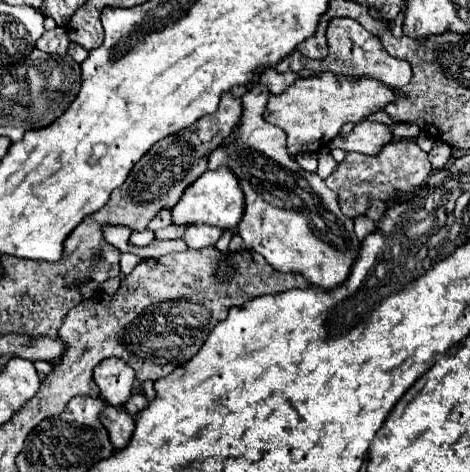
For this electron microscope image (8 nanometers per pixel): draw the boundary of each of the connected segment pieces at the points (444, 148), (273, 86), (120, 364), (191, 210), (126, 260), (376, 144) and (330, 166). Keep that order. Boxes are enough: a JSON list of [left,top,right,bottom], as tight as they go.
[[428,140,452,170],[260,68,299,94],[94,358,134,408],[172,166,244,228],[120,254,142,274],[328,120,392,156],[318,152,338,178]]

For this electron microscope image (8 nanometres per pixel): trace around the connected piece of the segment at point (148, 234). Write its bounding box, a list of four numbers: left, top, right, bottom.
[130,230,154,246]

